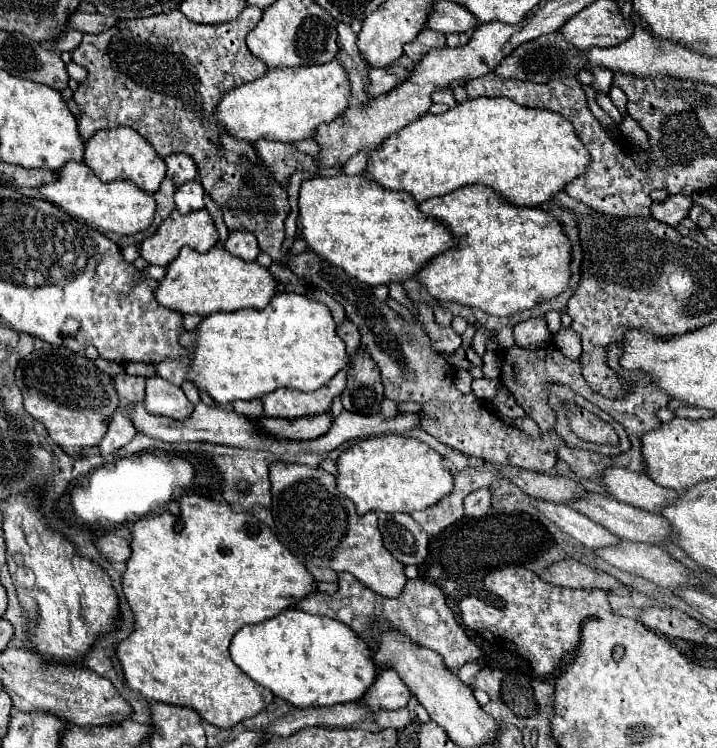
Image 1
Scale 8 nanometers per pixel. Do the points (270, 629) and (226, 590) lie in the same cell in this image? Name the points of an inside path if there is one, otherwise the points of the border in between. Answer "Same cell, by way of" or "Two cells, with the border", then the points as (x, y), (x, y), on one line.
Two cells, with the border (259, 683), (249, 678), (233, 662), (229, 650), (230, 641), (232, 641), (233, 636), (243, 626), (264, 622), (274, 618), (283, 610), (296, 607)

